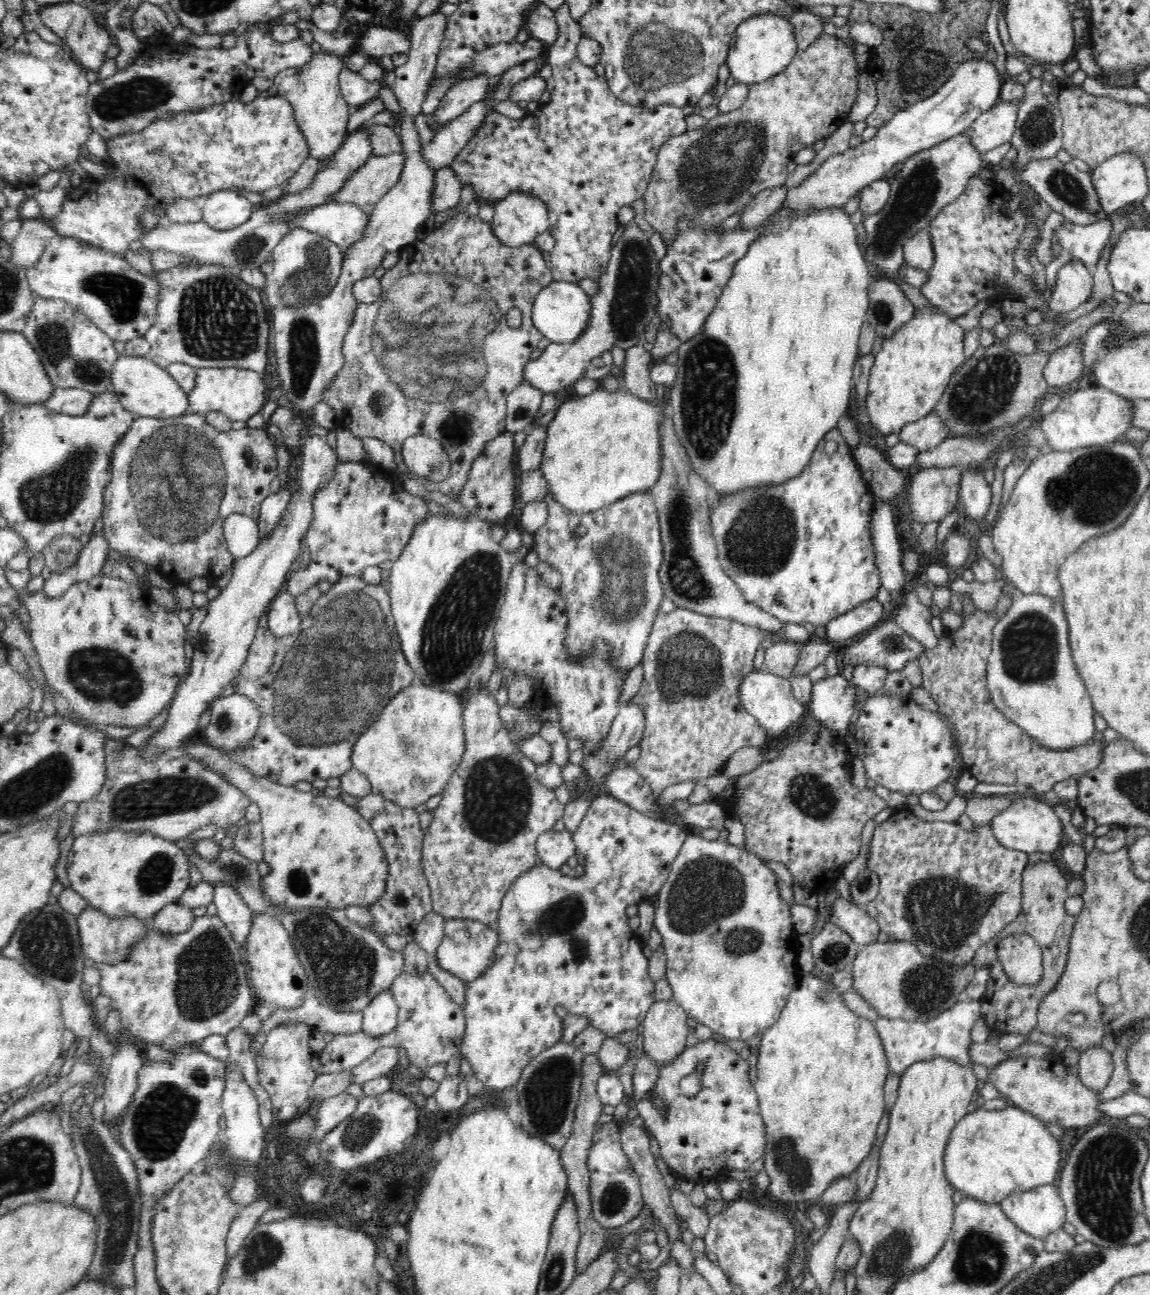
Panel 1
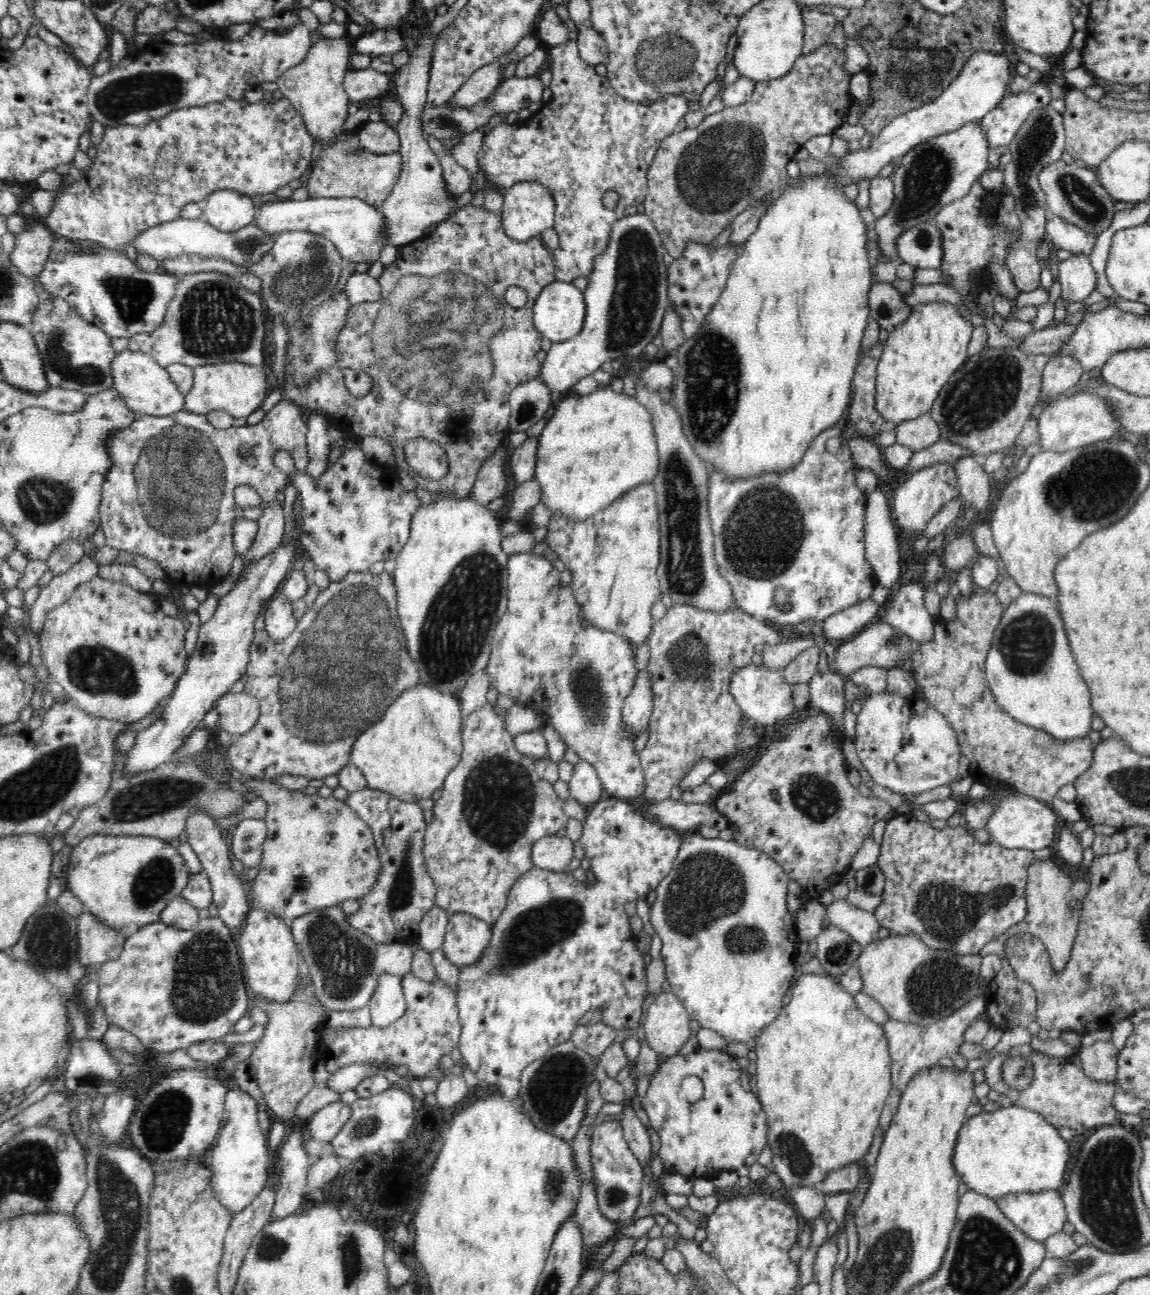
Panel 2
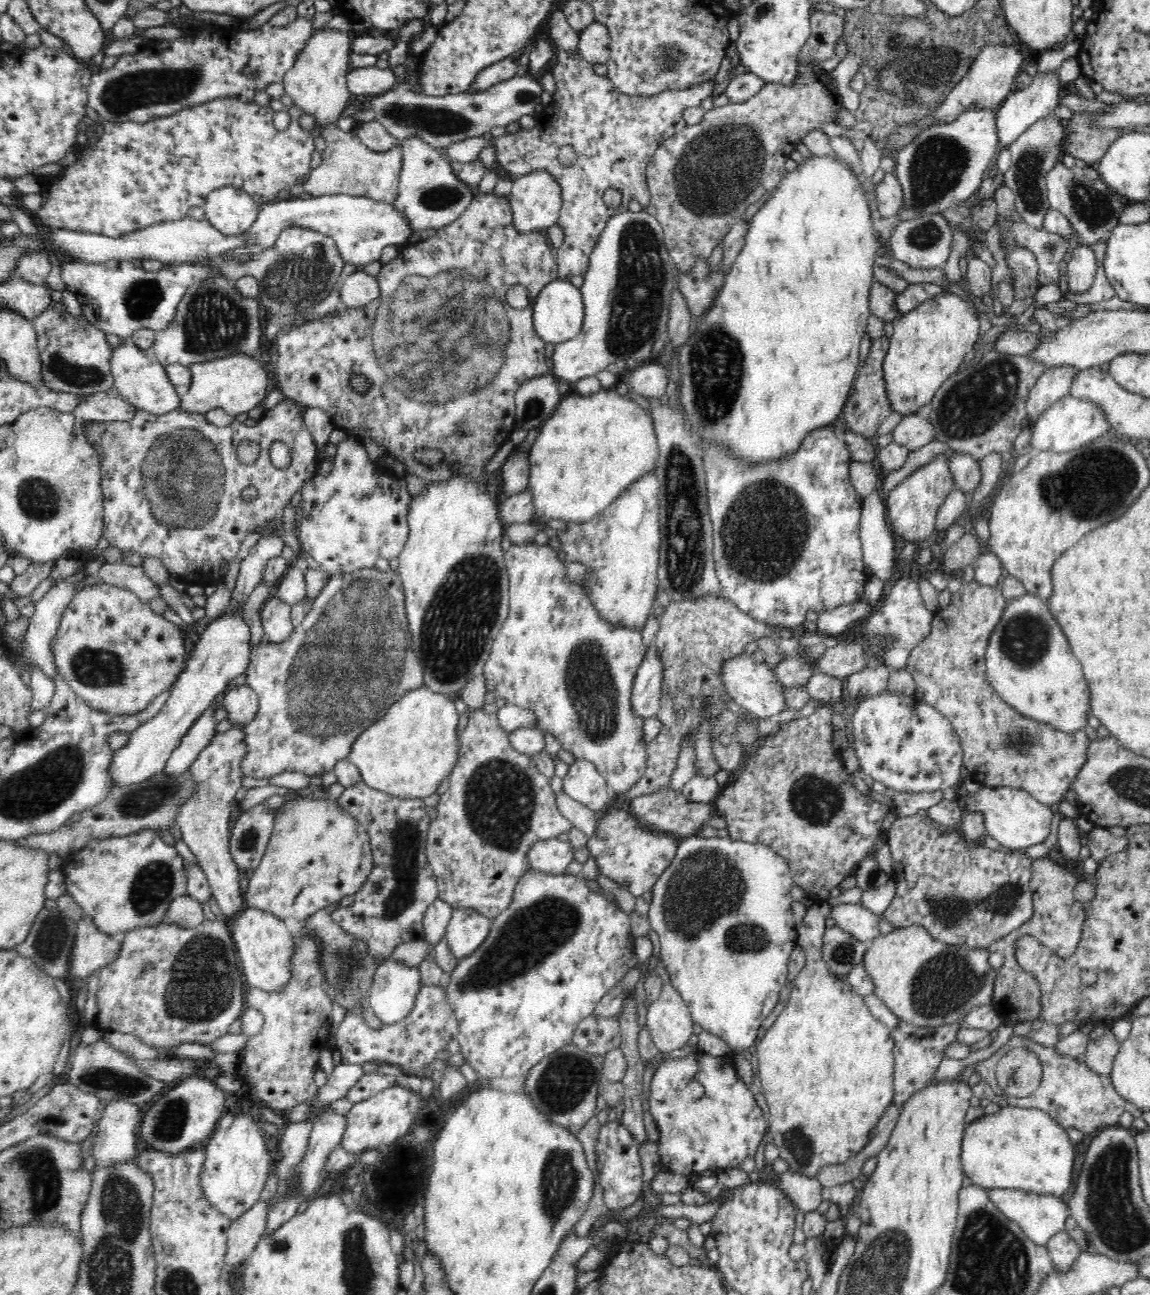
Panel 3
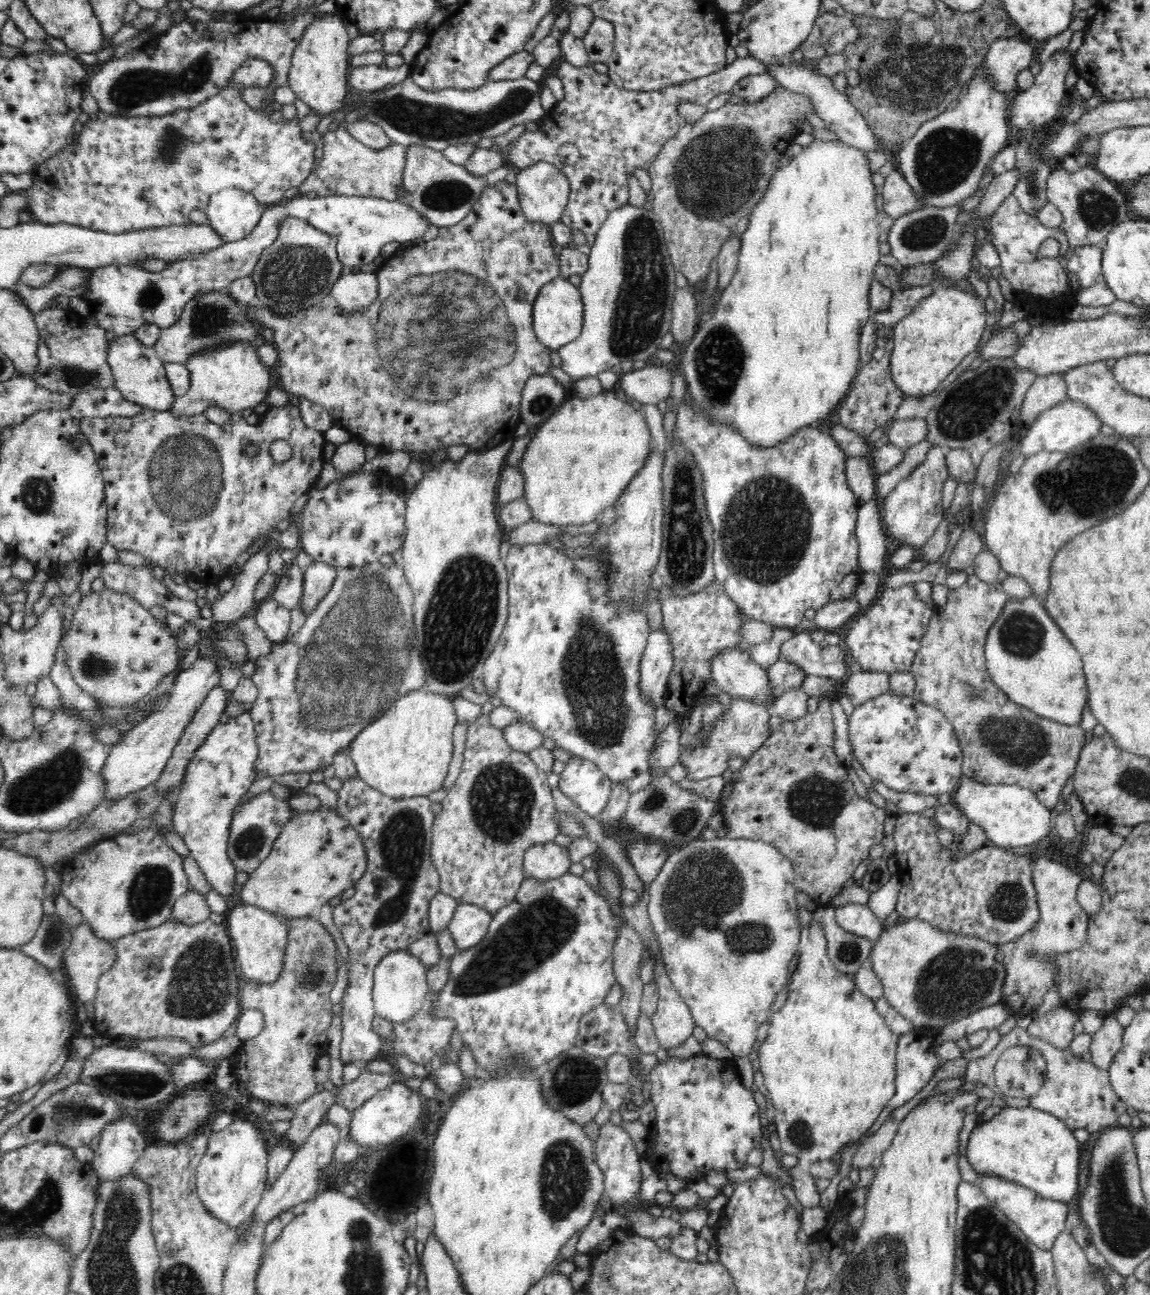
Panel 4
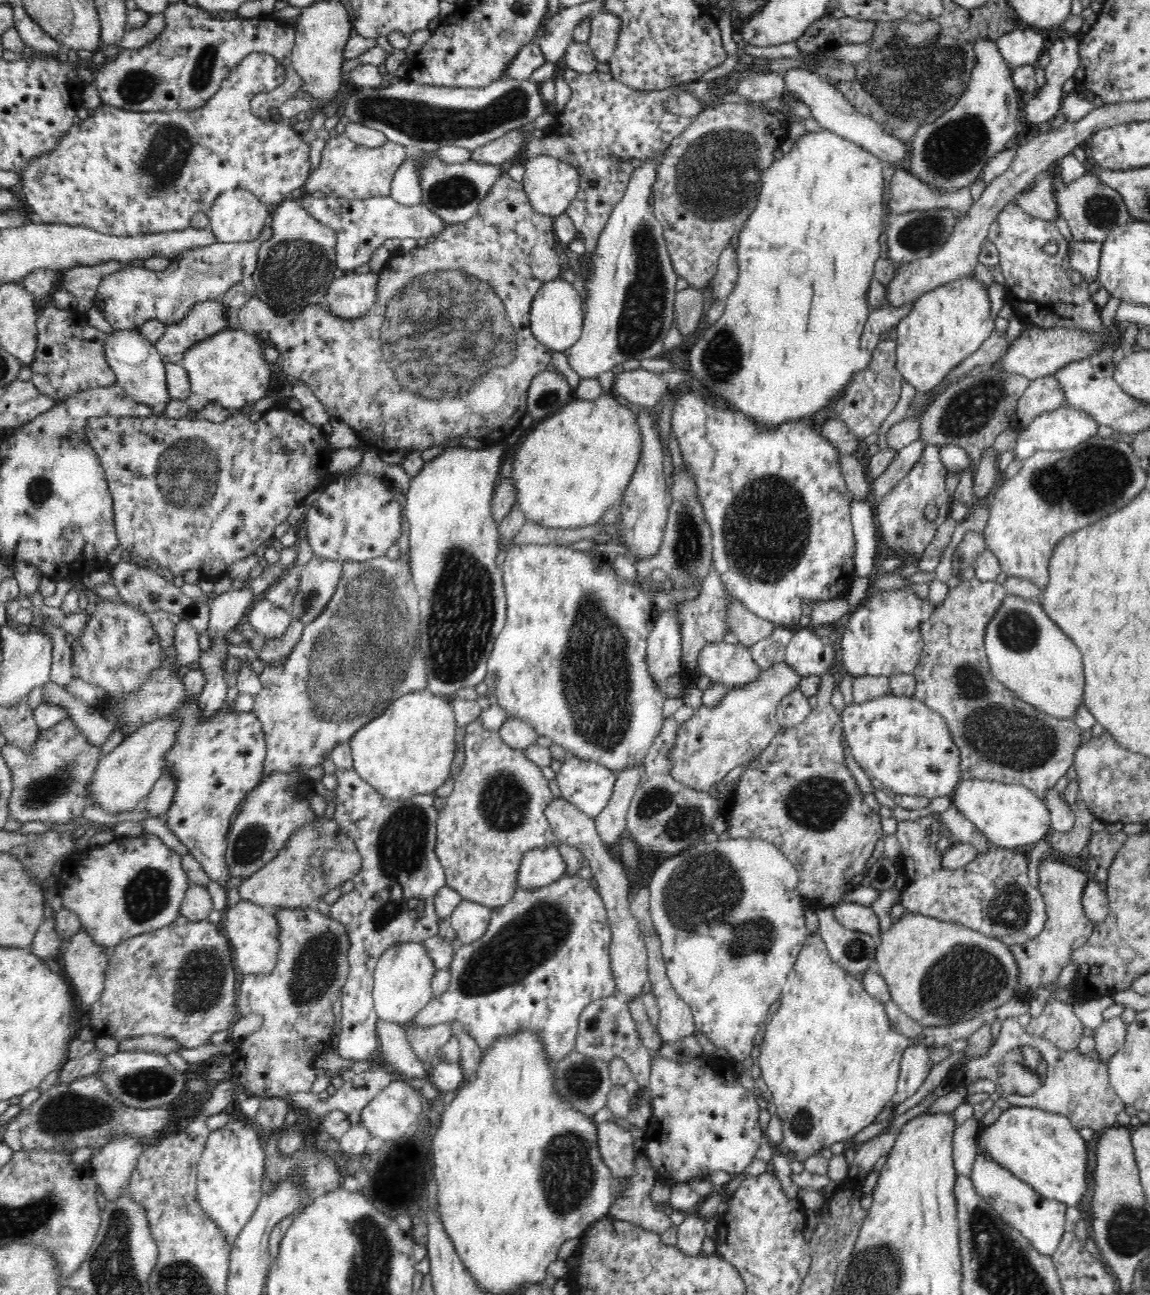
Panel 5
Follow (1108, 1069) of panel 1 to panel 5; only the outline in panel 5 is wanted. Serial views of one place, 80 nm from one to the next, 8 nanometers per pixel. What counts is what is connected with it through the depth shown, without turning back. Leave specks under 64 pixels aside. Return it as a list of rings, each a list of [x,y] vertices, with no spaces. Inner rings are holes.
[[[1113,1017],[1103,1023],[1095,1030],[1093,1035],[1095,1049],[1100,1055],[1100,1062],[1108,1063],[1115,1052],[1124,1044],[1128,1030],[1128,1024],[1122,1017]]]

